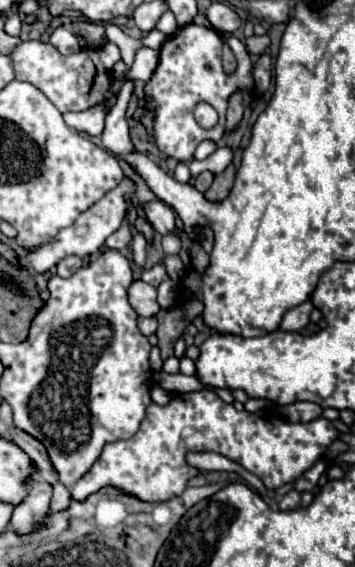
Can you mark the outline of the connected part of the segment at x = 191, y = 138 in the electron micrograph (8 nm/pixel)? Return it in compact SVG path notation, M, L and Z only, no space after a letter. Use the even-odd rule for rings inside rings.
M186 24L186 26L178 32L178 36L168 36L168 40L166 40L166 42L162 44L162 48L160 48L158 66L156 66L152 78L150 78L150 80L146 82L146 86L144 86L144 100L146 100L146 108L154 114L154 140L156 146L158 146L158 150L164 152L166 156L178 160L178 162L188 162L188 160L192 160L196 146L198 146L204 138L206 138L206 140L220 140L222 134L224 134L228 96L230 96L232 92L236 92L236 88L240 88L240 90L252 90L252 88L254 88L254 80L252 80L252 60L250 60L250 56L248 56L246 46L244 46L238 38L234 38L234 36L228 38L228 44L232 46L232 52L234 52L234 56L236 56L236 60L238 60L238 66L236 66L236 70L234 70L232 74L226 74L226 72L222 70L222 40L220 40L218 32L212 30L212 28L198 26L198 24ZM200 102L210 104L210 106L218 112L218 116L220 116L218 124L216 124L214 128L210 128L210 130L200 128L200 126L196 124L196 120L194 120L194 108L196 108L196 104L200 104Z

